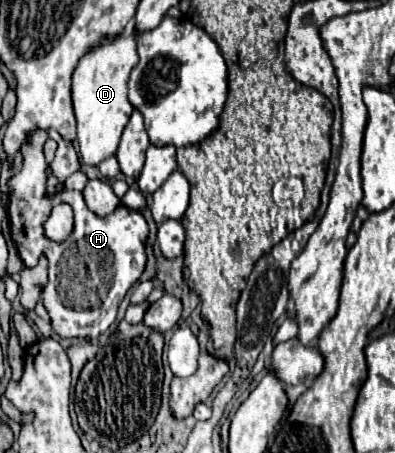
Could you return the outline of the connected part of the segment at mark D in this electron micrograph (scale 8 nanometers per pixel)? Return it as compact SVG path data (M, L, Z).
M134 30L132 34L118 34L114 38L102 38L98 46L94 46L90 52L86 52L82 56L82 60L78 62L74 76L72 76L72 102L74 102L74 114L76 114L76 122L78 122L78 144L80 144L80 160L84 164L100 164L104 158L112 156L118 148L120 136L124 126L130 120L132 114L132 104L126 96L128 92L128 76L134 68L134 64L138 64L138 52L136 52L136 36L138 32Z

